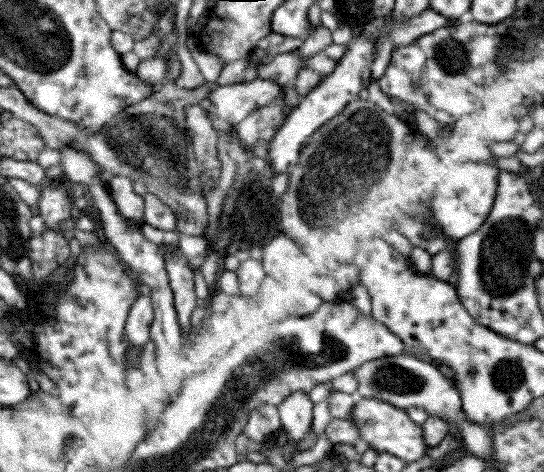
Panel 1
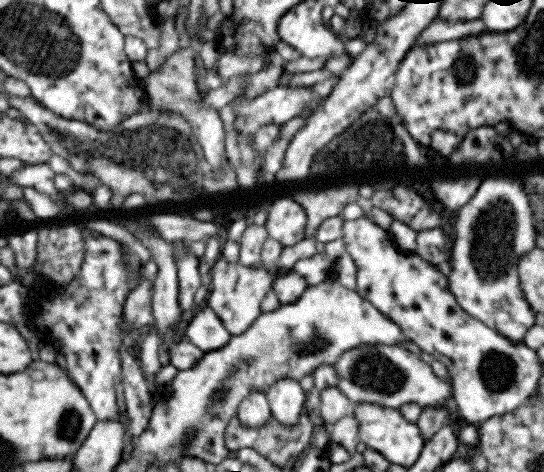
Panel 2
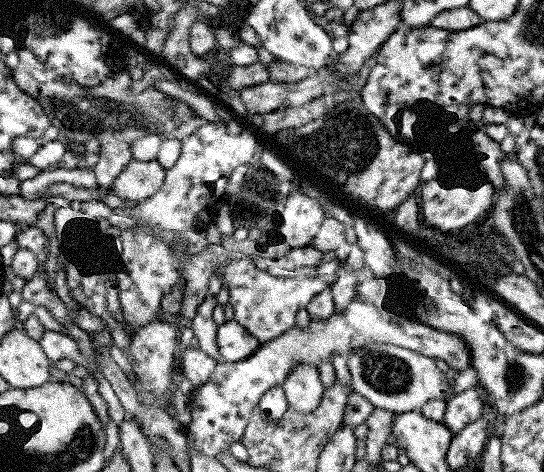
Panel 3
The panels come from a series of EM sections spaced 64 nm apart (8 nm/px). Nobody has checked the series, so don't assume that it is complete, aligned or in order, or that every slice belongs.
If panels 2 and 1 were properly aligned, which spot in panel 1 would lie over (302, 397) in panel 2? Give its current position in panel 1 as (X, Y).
(312, 402)

